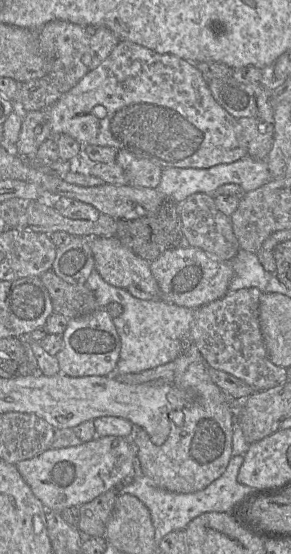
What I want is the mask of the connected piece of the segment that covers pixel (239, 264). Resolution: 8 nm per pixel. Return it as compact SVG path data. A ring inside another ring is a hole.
M240 249L232 261L234 273L228 286L228 293L250 287L266 292L266 286L274 274L262 267L256 253Z

